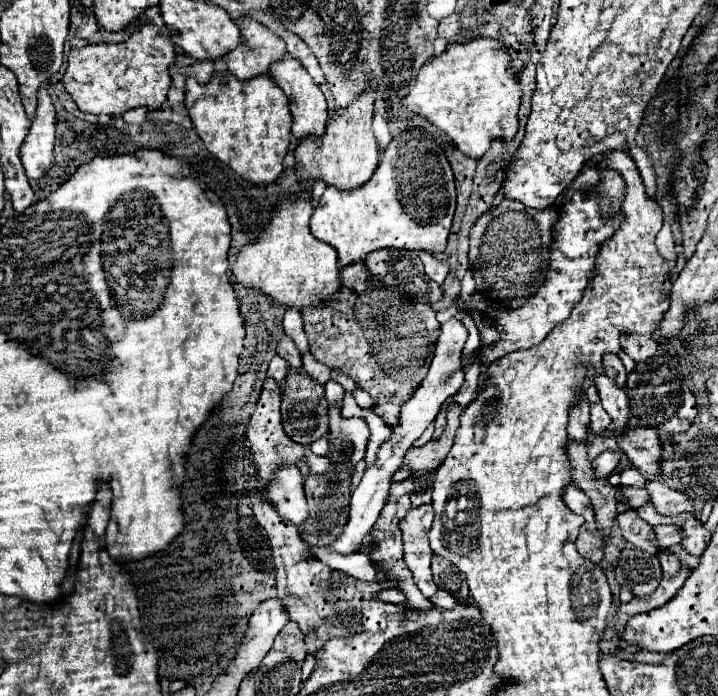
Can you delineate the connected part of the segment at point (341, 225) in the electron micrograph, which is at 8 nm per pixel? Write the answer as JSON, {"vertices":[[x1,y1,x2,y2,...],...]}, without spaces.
{"vertices":[[412,130,400,134,388,144,386,152,382,152,382,160,374,176,362,188,356,188,354,192,338,192,336,188,326,188,310,218,310,232,318,240,336,248,340,266,364,260,370,252,382,248,440,254,446,248,446,238,450,232,454,208,456,208,454,176,444,156,444,150,432,140,430,134]]}

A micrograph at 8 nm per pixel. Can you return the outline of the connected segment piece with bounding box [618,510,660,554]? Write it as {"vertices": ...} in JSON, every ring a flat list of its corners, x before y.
{"vertices":[[626,510,626,512,620,512,618,514,618,526,622,530,622,536,626,542,634,544,636,548,640,550,646,550,646,552,660,552,656,540,654,540,654,534,650,532,650,524,644,522,636,510]]}

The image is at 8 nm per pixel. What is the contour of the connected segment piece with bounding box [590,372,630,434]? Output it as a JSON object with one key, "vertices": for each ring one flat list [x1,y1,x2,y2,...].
{"vertices":[[590,372,590,378,596,382,598,396,604,410,610,414,616,434,624,434,630,422,629,401,624,390,620,390,608,376,594,376,594,372]]}

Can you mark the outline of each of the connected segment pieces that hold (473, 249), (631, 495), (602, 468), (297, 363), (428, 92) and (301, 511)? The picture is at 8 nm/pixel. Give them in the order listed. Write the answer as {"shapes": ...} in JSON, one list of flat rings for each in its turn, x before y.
{"shapes":[[[502,200,498,206,482,212,470,230,468,250,476,292,504,310,524,306,546,280,554,240,552,232,558,218,558,206,534,210,524,208,524,204,516,200]],[[616,486,616,500,626,502,630,508,638,508,648,502,646,490,638,486]],[[604,450,604,452,592,462,594,478,598,478,598,480,606,480,608,474,618,466,618,462,620,462,620,454,618,454,618,452]],[[284,336,282,340,280,340,280,344,278,344,278,354,290,364,290,368,302,368,302,358,300,358,300,352,298,352,298,348,294,346,294,342,288,338,288,336]],[[494,40,450,44,438,58,424,64,402,106,440,128,462,154,480,160,494,140,510,142,518,130,522,92,508,62,510,56,506,48]],[[296,466,280,468,268,488,270,502,278,508,280,516,294,524,304,524,308,518,308,504,304,498,302,476]]]}

